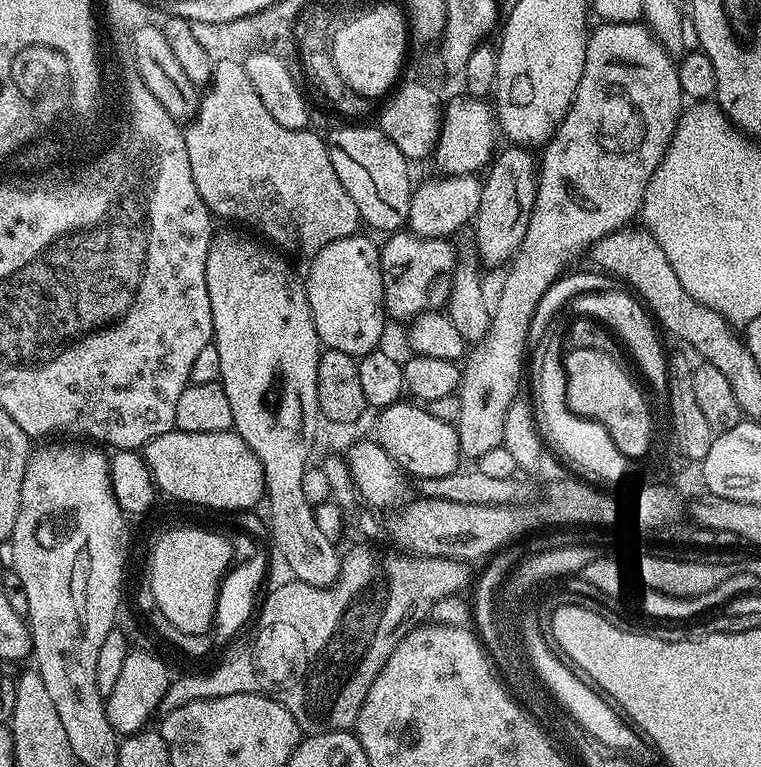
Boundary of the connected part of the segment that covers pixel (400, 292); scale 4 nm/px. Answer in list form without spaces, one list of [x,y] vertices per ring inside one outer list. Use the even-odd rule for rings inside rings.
[[[411,230],[391,233],[385,244],[379,245],[380,265],[382,266],[382,282],[384,283],[384,310],[389,317],[403,322],[411,322],[423,312],[434,312],[443,309],[448,302],[452,289],[452,272],[456,269],[458,252],[452,249],[453,241],[445,238],[425,238],[417,236]]]

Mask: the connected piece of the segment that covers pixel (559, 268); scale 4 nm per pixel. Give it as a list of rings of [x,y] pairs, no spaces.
[[[604,22],[599,26],[601,28],[597,32],[595,29],[588,37],[586,66],[582,70],[582,78],[578,82],[578,90],[576,91],[575,98],[572,100],[572,105],[568,108],[567,114],[564,115],[564,121],[556,127],[556,132],[543,149],[543,152],[545,151],[544,160],[542,156],[542,163],[538,168],[536,201],[534,202],[534,210],[530,214],[530,226],[526,226],[526,238],[522,238],[522,246],[507,265],[506,271],[508,273],[505,274],[504,281],[500,284],[500,293],[497,294],[496,304],[494,300],[494,307],[491,309],[492,321],[488,326],[488,333],[485,334],[483,340],[476,343],[471,351],[467,353],[466,359],[462,364],[458,389],[460,417],[456,419],[455,426],[456,433],[460,439],[460,451],[465,457],[475,458],[486,454],[486,450],[494,450],[503,445],[502,426],[504,425],[506,410],[512,404],[512,401],[517,399],[519,393],[516,391],[520,388],[520,375],[524,372],[524,343],[530,338],[531,320],[535,316],[536,309],[538,309],[538,302],[541,301],[546,290],[550,289],[551,284],[564,275],[569,267],[567,264],[579,252],[587,253],[592,245],[598,243],[602,238],[606,238],[606,234],[631,225],[635,221],[632,219],[637,219],[640,216],[640,207],[644,205],[646,186],[650,186],[650,178],[654,178],[654,170],[658,170],[658,166],[662,162],[662,158],[672,141],[672,135],[676,133],[676,126],[680,123],[682,115],[680,103],[685,103],[686,97],[680,91],[678,64],[674,57],[664,49],[662,42],[658,42],[658,38],[648,29],[647,24],[643,22],[614,22],[613,24]]]

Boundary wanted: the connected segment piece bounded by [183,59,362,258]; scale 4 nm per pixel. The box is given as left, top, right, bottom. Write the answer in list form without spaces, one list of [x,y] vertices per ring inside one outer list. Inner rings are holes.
[[[239,59],[217,63],[206,91],[208,93],[204,92],[199,97],[196,116],[183,133],[186,154],[190,154],[190,174],[194,174],[194,186],[198,186],[198,194],[213,217],[220,219],[221,216],[224,220],[245,224],[253,228],[248,229],[253,233],[261,232],[256,234],[269,245],[285,248],[280,249],[285,253],[297,252],[305,258],[315,256],[340,238],[357,235],[359,228],[356,227],[362,224],[358,206],[354,206],[354,198],[346,194],[346,186],[342,186],[338,174],[334,174],[334,162],[330,162],[323,135],[319,136],[313,130],[291,132],[286,130],[286,126],[278,126],[278,122],[274,122],[266,111],[266,106],[262,106],[262,98],[258,98],[250,78],[246,78],[246,70]]]

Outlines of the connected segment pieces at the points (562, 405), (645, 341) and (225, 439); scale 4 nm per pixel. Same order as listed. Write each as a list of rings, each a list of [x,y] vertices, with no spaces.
[[[548,348],[546,351],[548,356],[541,352],[538,356],[538,362],[544,366],[544,380],[537,376],[534,380],[535,399],[538,400],[544,396],[543,402],[538,404],[538,416],[542,421],[542,428],[546,436],[546,431],[548,431],[548,436],[552,439],[552,444],[557,448],[560,456],[574,458],[574,462],[578,462],[578,466],[591,470],[593,474],[598,474],[601,482],[625,479],[629,475],[629,456],[622,454],[622,450],[618,446],[614,446],[610,434],[606,434],[606,430],[601,424],[582,418],[569,410],[566,403],[566,378],[568,375],[564,372],[562,352],[556,348]]]
[[[625,289],[592,292],[583,294],[570,304],[571,310],[577,315],[594,317],[601,324],[607,325],[615,334],[626,336],[626,348],[632,356],[635,367],[640,368],[643,376],[648,379],[653,390],[660,394],[668,391],[667,353],[663,352],[659,331],[649,314],[647,307],[633,294]]]
[[[173,430],[166,434],[158,434],[150,443],[144,445],[142,457],[145,466],[156,484],[157,493],[173,496],[184,504],[201,504],[204,508],[222,512],[238,512],[252,510],[256,503],[265,499],[264,471],[260,468],[260,460],[246,446],[241,436],[235,431],[215,432],[214,434],[190,434]]]

